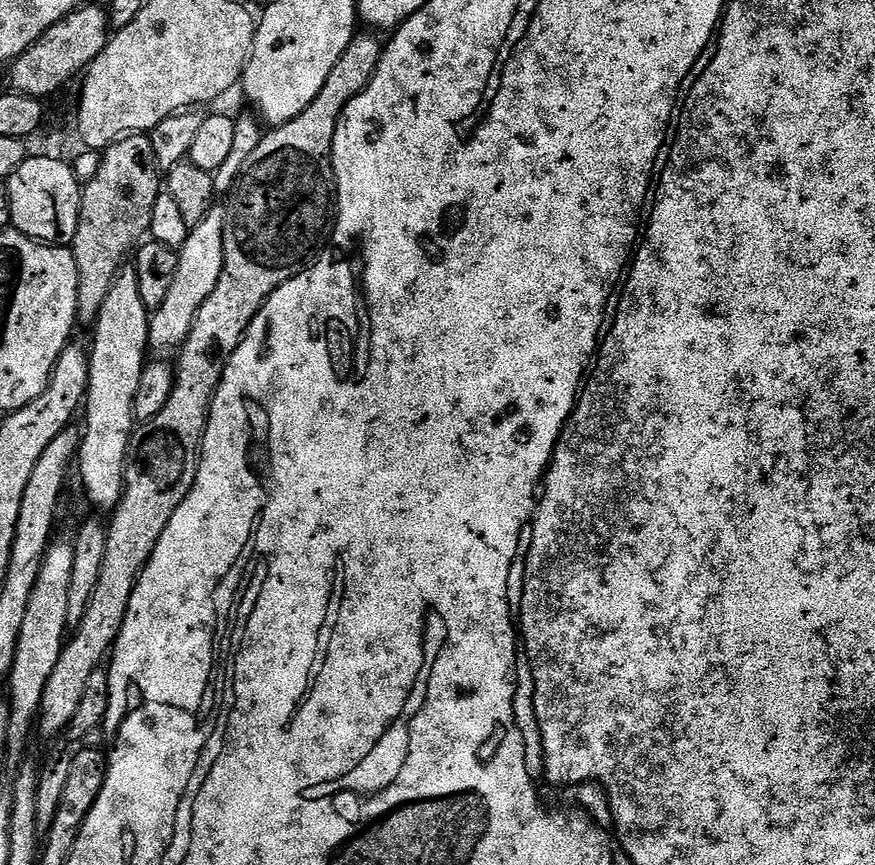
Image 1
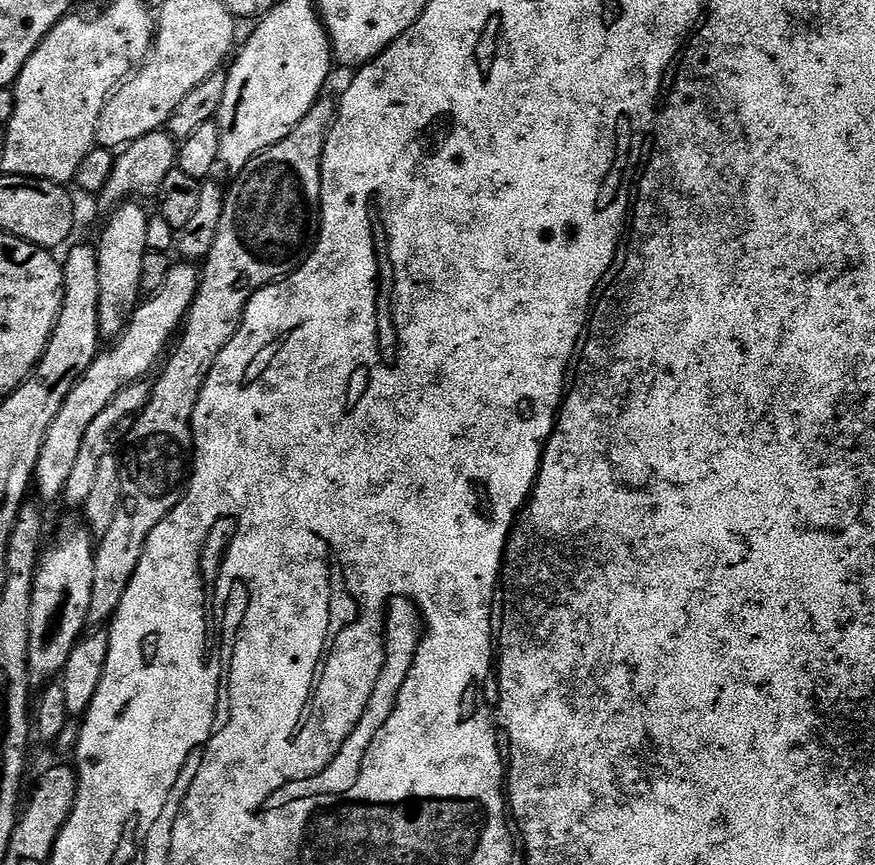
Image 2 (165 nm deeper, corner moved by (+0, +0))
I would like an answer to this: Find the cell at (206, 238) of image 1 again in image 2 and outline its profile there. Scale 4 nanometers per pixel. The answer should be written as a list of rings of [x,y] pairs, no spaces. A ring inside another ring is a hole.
[[[173,263],[166,274],[166,282],[162,282],[156,292],[136,305],[136,313],[125,326],[124,333],[97,355],[96,361],[88,367],[86,374],[82,374],[74,390],[70,390],[66,402],[62,402],[62,410],[58,410],[58,418],[50,422],[50,430],[46,430],[46,438],[42,442],[42,454],[38,454],[34,492],[42,499],[59,501],[63,497],[66,481],[70,479],[74,461],[78,459],[82,438],[86,438],[90,422],[94,422],[94,418],[98,418],[98,414],[102,414],[102,410],[114,402],[114,394],[126,390],[126,386],[141,383],[147,377],[144,375],[161,363],[174,337],[181,331],[184,319],[188,317],[190,306],[200,289],[200,274],[201,269],[195,263]]]

